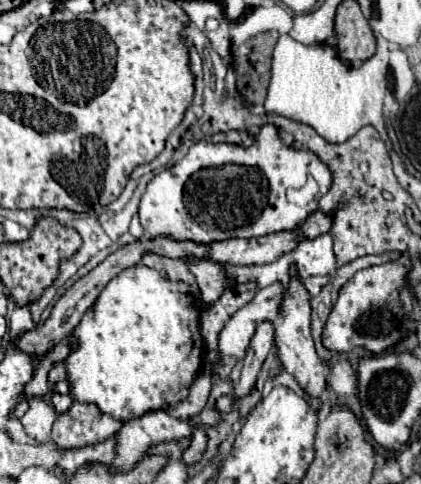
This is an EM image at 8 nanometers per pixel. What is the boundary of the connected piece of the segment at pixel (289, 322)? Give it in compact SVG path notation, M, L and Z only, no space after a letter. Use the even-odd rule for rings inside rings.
M292 268L292 282L288 288L288 294L282 302L282 312L284 312L284 322L276 326L276 346L278 346L278 360L286 372L292 372L296 382L302 386L302 390L312 396L320 398L322 392L326 390L326 378L328 378L328 366L320 362L314 350L314 342L310 336L310 296L302 282L296 278L296 272Z

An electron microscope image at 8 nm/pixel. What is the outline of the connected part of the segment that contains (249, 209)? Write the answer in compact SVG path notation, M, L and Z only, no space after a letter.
M264 124L260 126L260 132L252 136L250 146L196 142L180 162L160 170L148 182L146 192L140 198L138 216L148 240L168 236L176 242L212 244L212 242L224 242L230 238L264 236L264 234L296 228L316 210L316 202L310 202L308 206L296 206L288 202L284 194L286 188L300 188L306 182L308 174L318 182L320 188L328 190L332 186L332 172L328 172L328 166L314 152L284 144L284 140L280 140L280 132L276 132L276 126Z

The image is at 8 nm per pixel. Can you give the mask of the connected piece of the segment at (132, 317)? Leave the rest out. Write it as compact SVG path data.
M132 266L112 278L74 328L76 348L66 360L66 370L76 400L94 402L104 414L118 420L132 420L150 410L162 410L184 400L198 368L202 368L202 354L206 350L198 326L198 312L186 284L164 280L156 270L146 266Z

